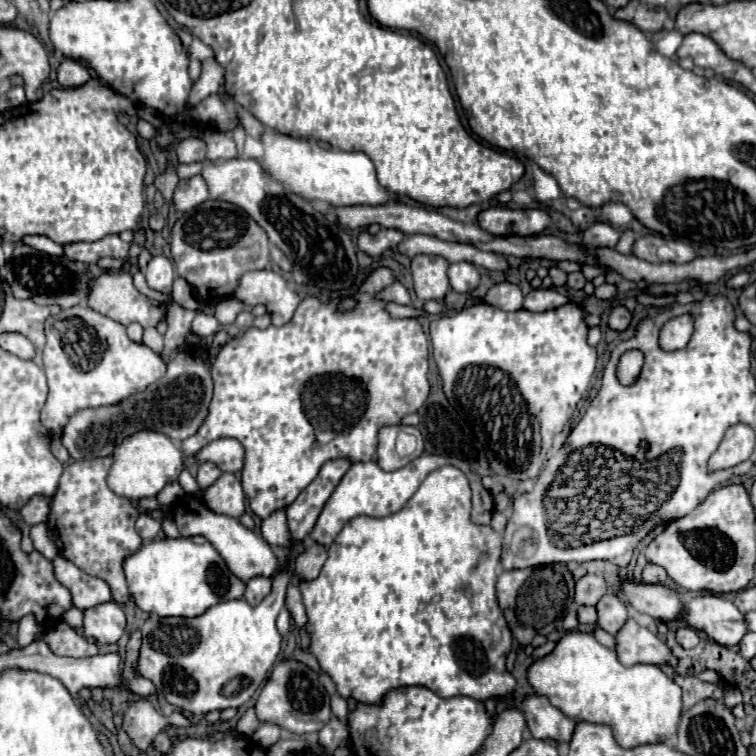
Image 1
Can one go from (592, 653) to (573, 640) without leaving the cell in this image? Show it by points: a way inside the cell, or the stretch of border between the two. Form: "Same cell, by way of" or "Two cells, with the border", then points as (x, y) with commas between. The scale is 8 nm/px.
Same cell, by way of (583, 645)

